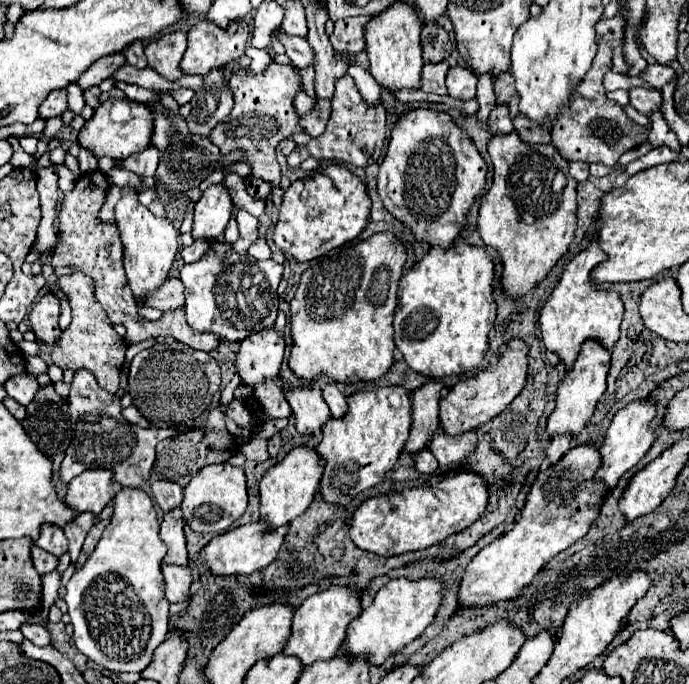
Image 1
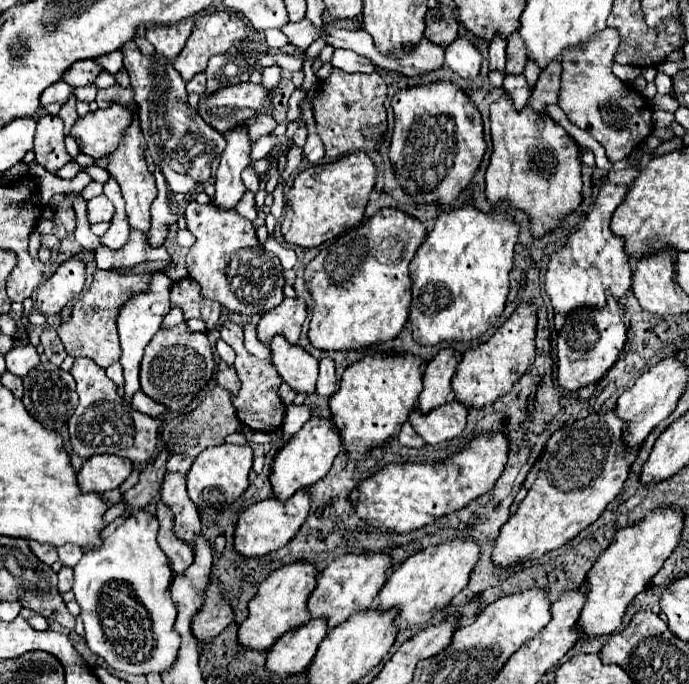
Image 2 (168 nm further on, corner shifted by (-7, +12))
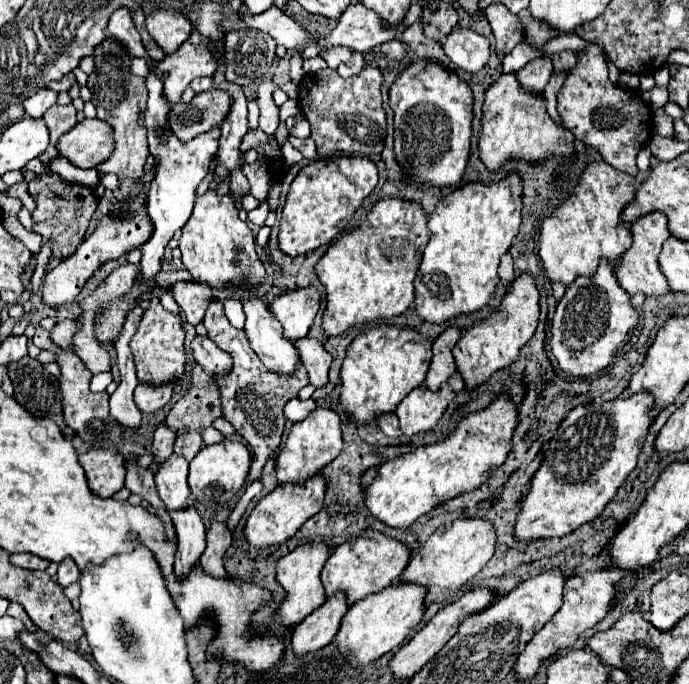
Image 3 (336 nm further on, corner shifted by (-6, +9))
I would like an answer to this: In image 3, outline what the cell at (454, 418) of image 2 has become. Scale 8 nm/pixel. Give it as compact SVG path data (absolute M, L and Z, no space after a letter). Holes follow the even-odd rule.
M446 383L438 391L430 391L428 387L418 387L402 399L396 407L396 417L400 421L404 435L414 435L418 431L430 431L442 417L444 409L452 401L454 391Z

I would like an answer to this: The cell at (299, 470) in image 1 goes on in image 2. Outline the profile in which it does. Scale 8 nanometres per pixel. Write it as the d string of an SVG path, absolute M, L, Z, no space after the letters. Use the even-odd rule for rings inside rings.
M311 418L309 422L305 422L303 428L291 436L291 440L283 446L283 450L273 460L273 468L271 468L271 476L269 476L271 486L273 486L273 498L285 502L297 490L321 480L329 472L335 456L341 450L343 450L341 436L331 420Z

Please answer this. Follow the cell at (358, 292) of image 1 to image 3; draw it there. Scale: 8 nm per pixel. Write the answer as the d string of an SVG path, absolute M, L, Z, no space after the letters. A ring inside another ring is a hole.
M384 197L370 209L366 221L358 229L336 241L316 265L316 273L326 287L326 311L322 317L322 329L326 335L342 335L358 323L392 319L394 315L404 313L414 301L414 279L428 237L430 231L426 227L426 213L422 205L400 197Z

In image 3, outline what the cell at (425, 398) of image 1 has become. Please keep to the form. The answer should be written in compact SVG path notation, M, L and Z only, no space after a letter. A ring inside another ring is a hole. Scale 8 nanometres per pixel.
M450 325L436 341L432 347L432 361L430 361L430 369L426 373L426 387L430 391L438 391L438 387L442 383L446 383L446 379L456 371L456 363L454 363L454 355L452 349L456 345L456 341L460 339L460 329L456 325Z

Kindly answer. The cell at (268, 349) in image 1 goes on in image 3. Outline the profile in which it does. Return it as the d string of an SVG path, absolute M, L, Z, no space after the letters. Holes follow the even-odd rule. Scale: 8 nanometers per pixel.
M316 287L286 291L272 301L270 309L282 323L286 339L302 339L308 335L308 329L320 309L320 291Z

